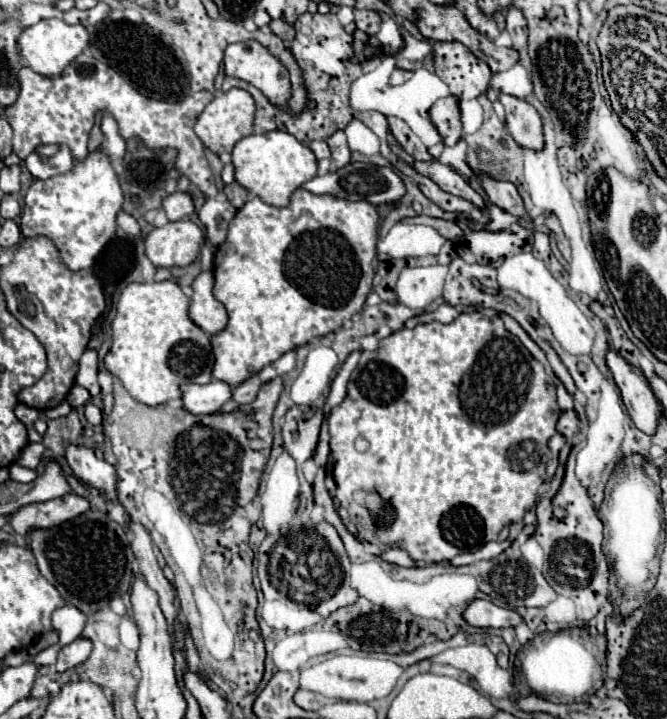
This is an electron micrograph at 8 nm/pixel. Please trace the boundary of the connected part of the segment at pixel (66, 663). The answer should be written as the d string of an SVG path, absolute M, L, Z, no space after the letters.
M76 638L72 644L66 644L60 648L58 652L58 660L56 660L56 670L64 672L68 668L74 668L78 664L82 664L92 652L92 640L90 638Z

